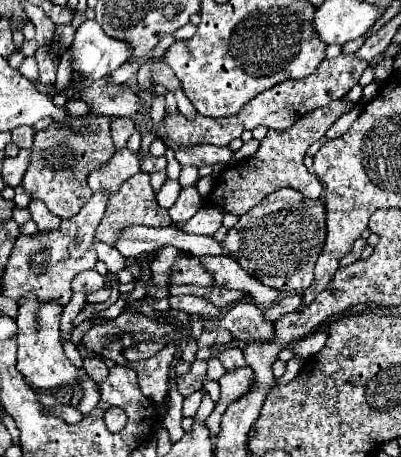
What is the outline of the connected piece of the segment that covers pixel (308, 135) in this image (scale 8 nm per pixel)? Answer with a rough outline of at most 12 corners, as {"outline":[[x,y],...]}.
{"outline":[[335,100],[215,178],[207,204],[241,216],[291,186],[321,196],[307,148],[363,100]]}

